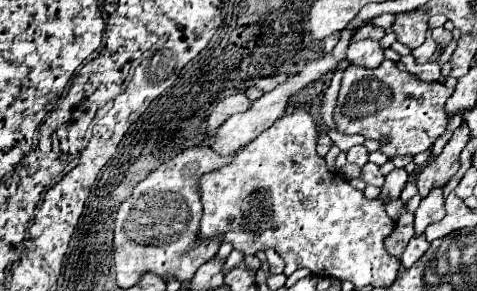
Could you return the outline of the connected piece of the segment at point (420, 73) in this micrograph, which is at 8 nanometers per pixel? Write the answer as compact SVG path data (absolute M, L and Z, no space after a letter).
M412 54L402 56L400 62L404 62L406 70L408 70L416 80L422 80L422 82L436 82L436 80L440 78L440 64L438 64L438 62L418 64Z

